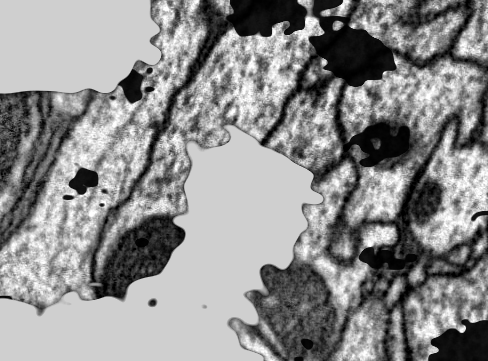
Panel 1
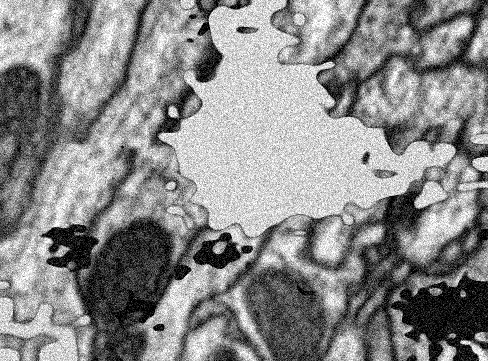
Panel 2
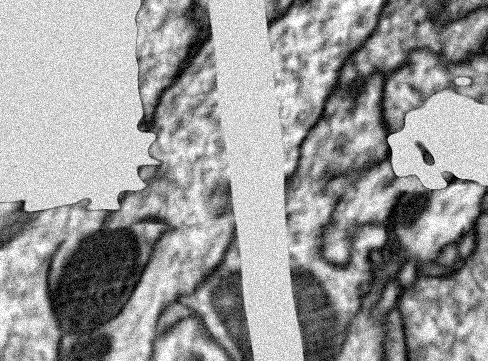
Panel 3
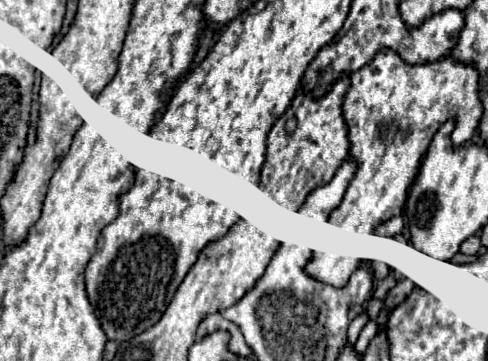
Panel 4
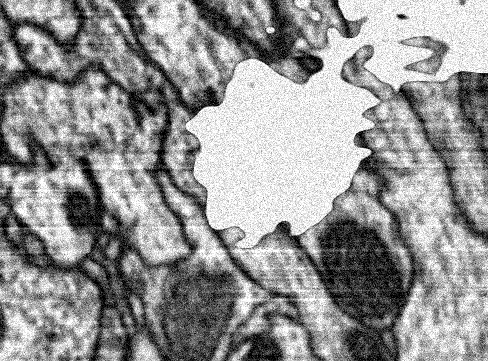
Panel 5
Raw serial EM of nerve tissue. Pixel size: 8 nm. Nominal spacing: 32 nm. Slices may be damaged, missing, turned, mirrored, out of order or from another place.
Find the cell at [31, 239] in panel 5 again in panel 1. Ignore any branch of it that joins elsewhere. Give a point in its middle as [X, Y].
[456, 257]

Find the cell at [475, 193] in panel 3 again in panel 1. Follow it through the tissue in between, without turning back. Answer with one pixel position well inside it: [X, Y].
[451, 202]

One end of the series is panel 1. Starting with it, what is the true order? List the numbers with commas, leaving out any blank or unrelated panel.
1, 3, 2, 4, 5

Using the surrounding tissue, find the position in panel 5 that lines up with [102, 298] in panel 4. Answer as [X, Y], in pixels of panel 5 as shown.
[395, 284]

